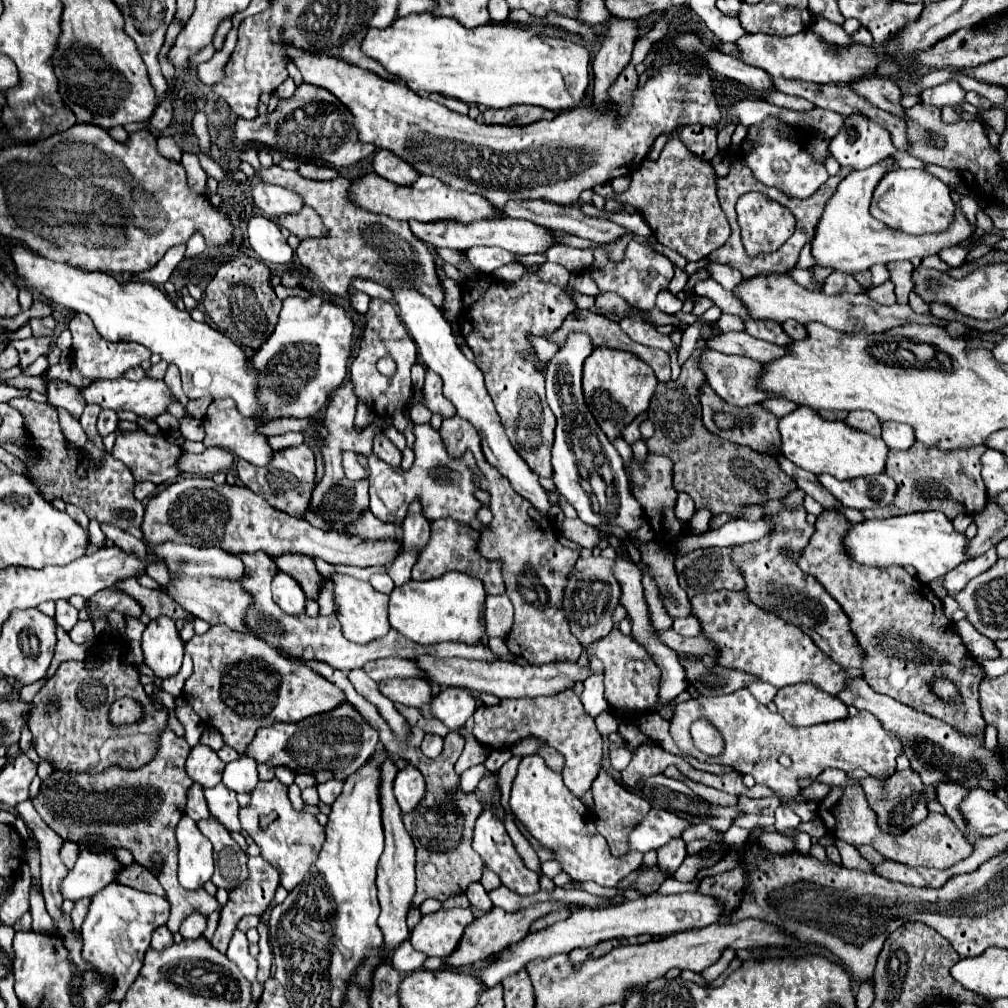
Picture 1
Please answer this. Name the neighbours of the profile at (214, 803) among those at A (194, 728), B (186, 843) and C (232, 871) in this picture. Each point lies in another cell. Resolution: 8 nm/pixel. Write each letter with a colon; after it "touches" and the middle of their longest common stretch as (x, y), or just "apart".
A: apart
B: apart
C: touches (220, 823)

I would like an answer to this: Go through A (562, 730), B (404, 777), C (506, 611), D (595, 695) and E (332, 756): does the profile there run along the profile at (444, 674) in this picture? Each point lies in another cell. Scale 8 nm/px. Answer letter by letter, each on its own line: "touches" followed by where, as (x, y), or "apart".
A: touches (536, 696)
B: apart
C: apart
D: touches (589, 676)
E: apart

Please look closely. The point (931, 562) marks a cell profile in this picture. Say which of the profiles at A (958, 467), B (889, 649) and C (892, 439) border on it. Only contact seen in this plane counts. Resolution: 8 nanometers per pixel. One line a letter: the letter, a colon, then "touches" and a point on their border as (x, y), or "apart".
A: touches (913, 512)
B: touches (861, 563)
C: apart

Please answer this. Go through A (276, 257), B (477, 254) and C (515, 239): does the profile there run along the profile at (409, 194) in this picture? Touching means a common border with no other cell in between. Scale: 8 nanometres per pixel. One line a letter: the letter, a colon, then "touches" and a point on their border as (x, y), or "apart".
A: apart
B: apart
C: touches (455, 221)

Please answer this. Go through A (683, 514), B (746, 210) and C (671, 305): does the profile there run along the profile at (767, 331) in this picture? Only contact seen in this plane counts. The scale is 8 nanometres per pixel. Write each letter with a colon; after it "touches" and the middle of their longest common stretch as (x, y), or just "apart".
A: apart
B: apart
C: apart

